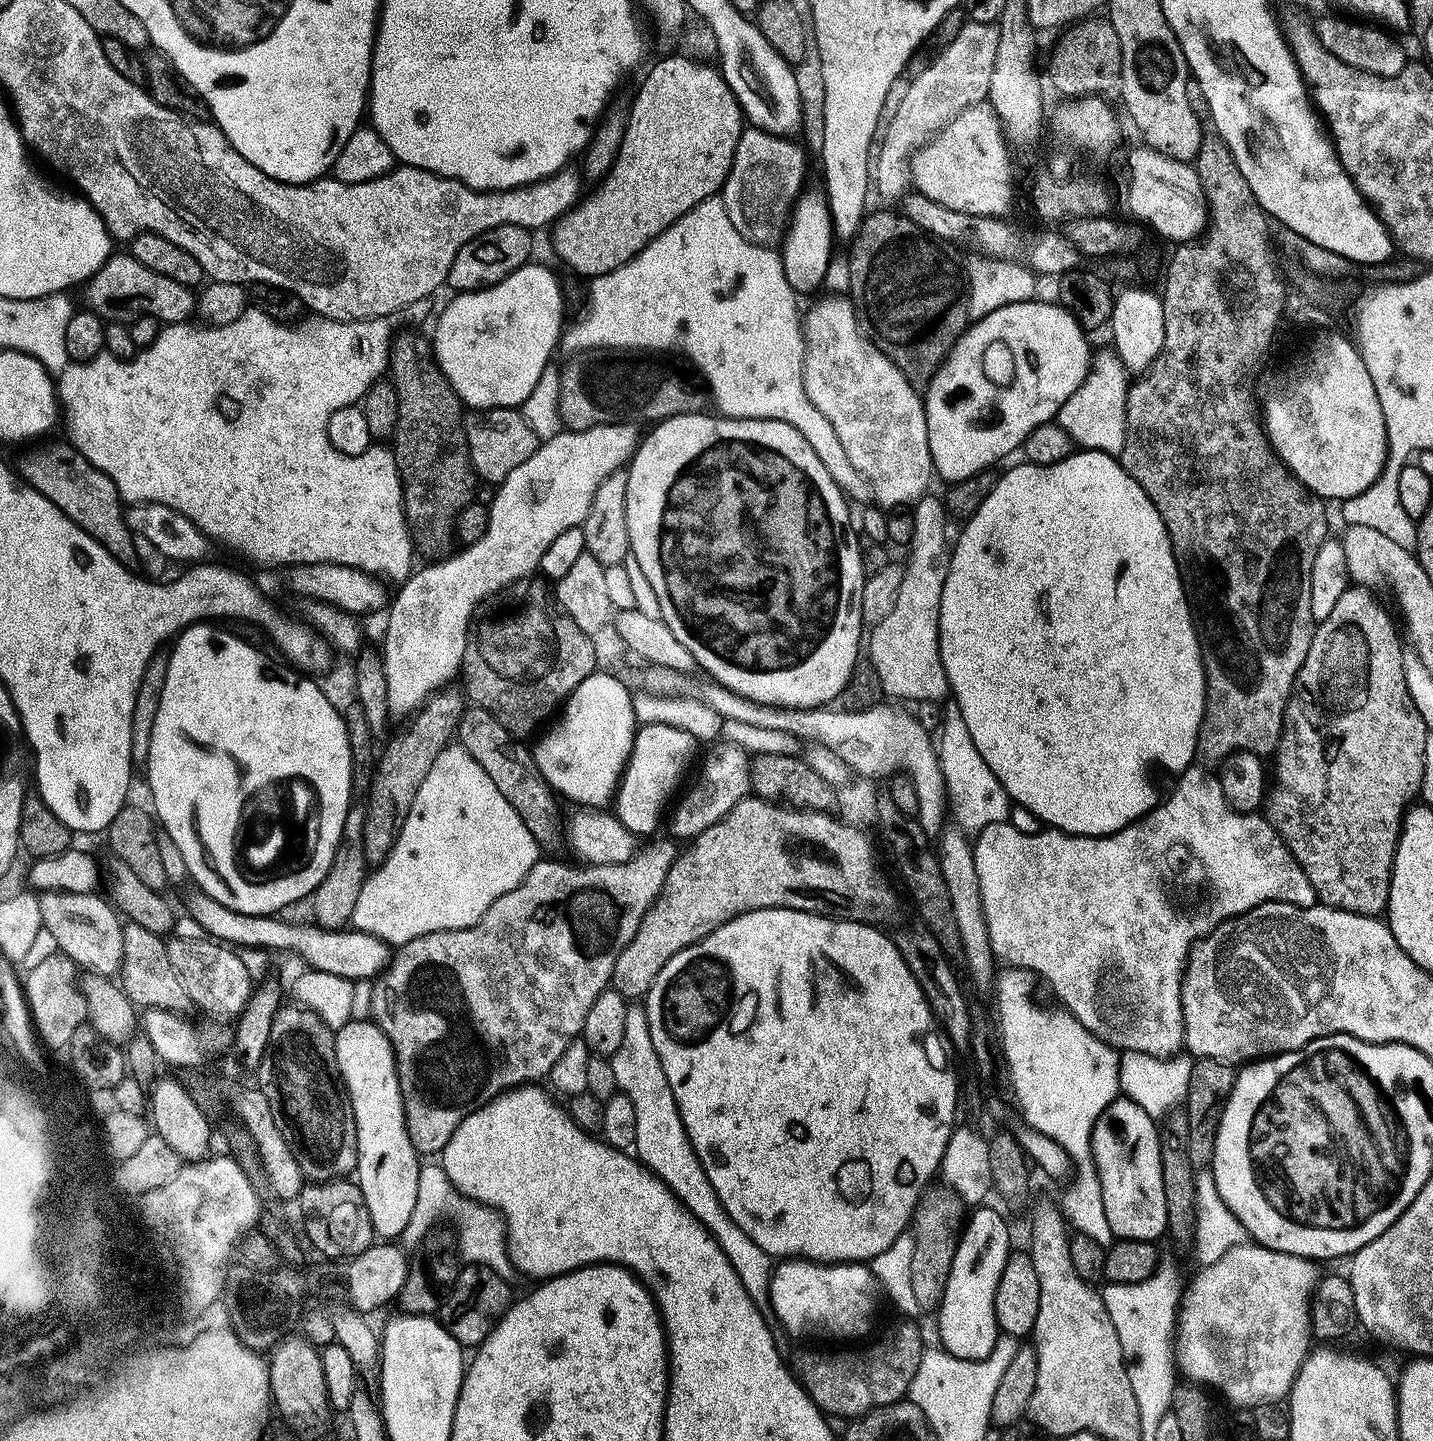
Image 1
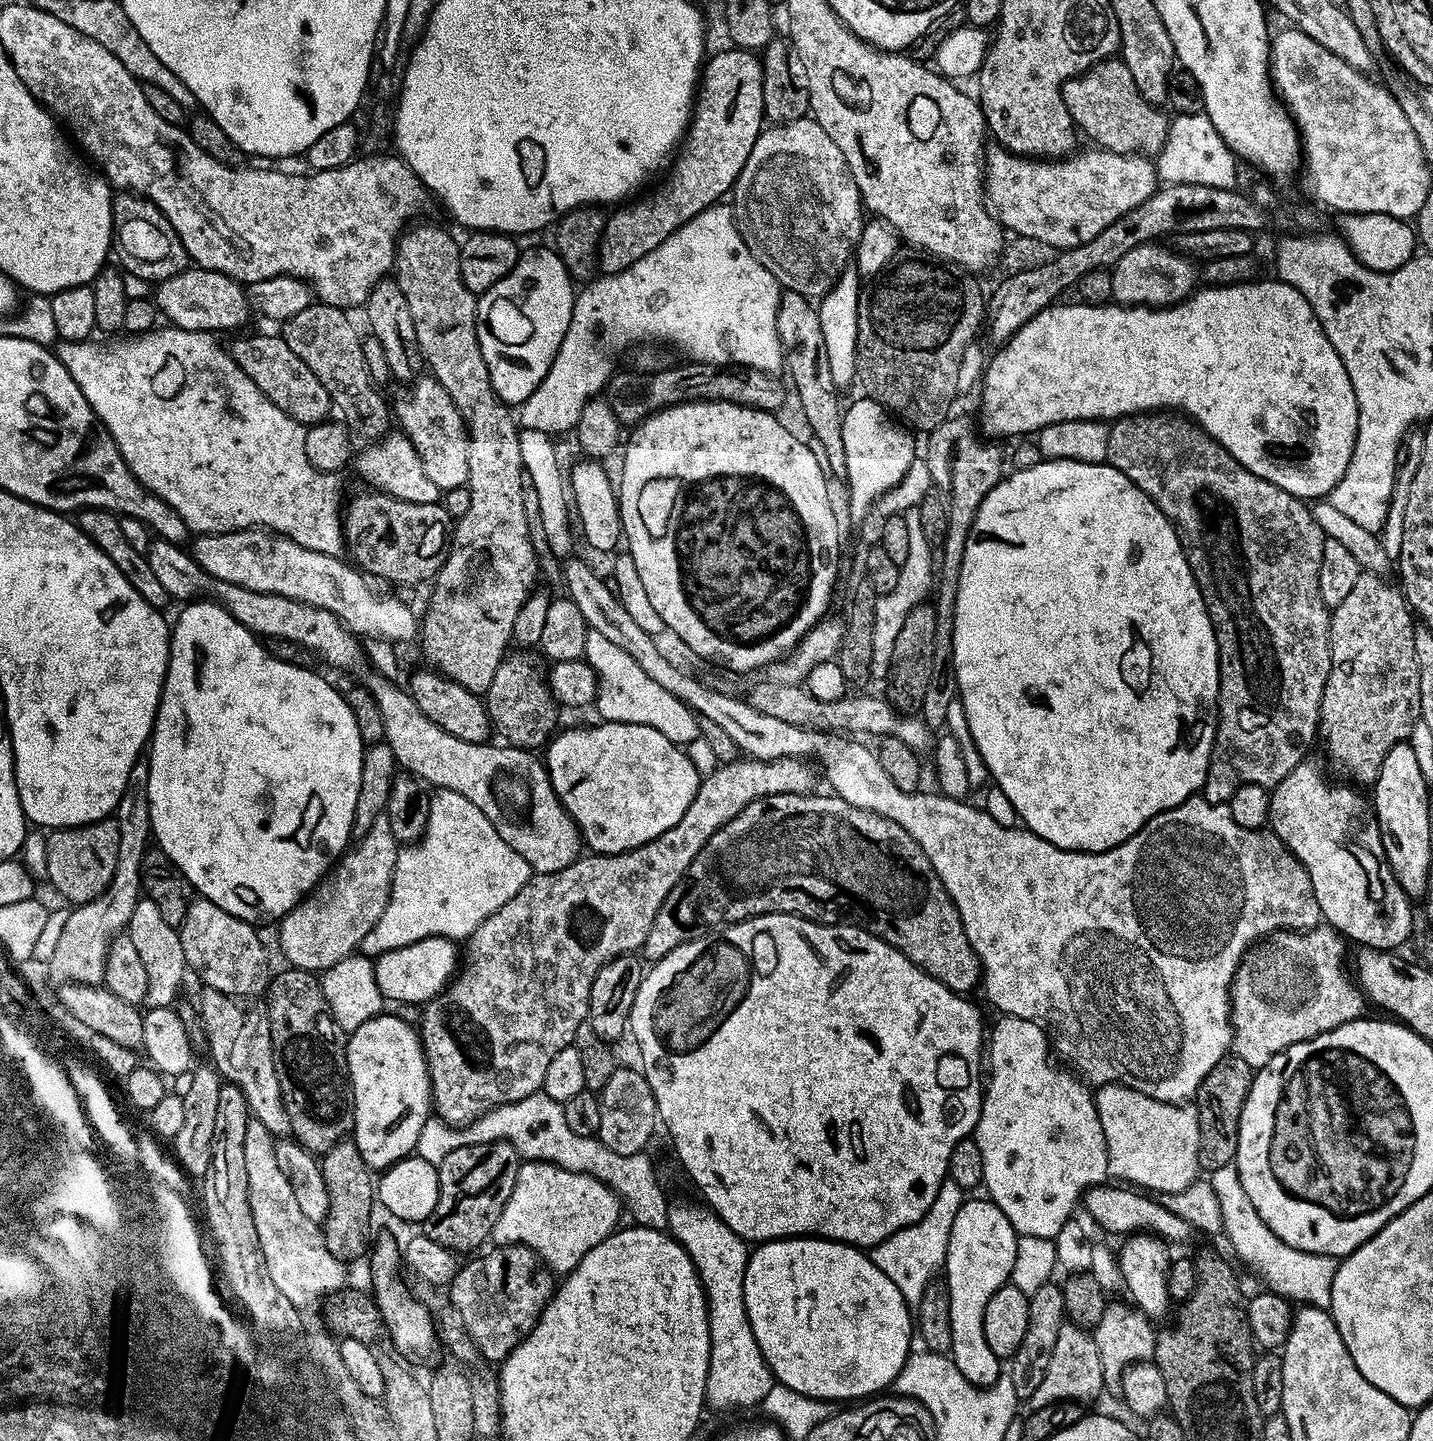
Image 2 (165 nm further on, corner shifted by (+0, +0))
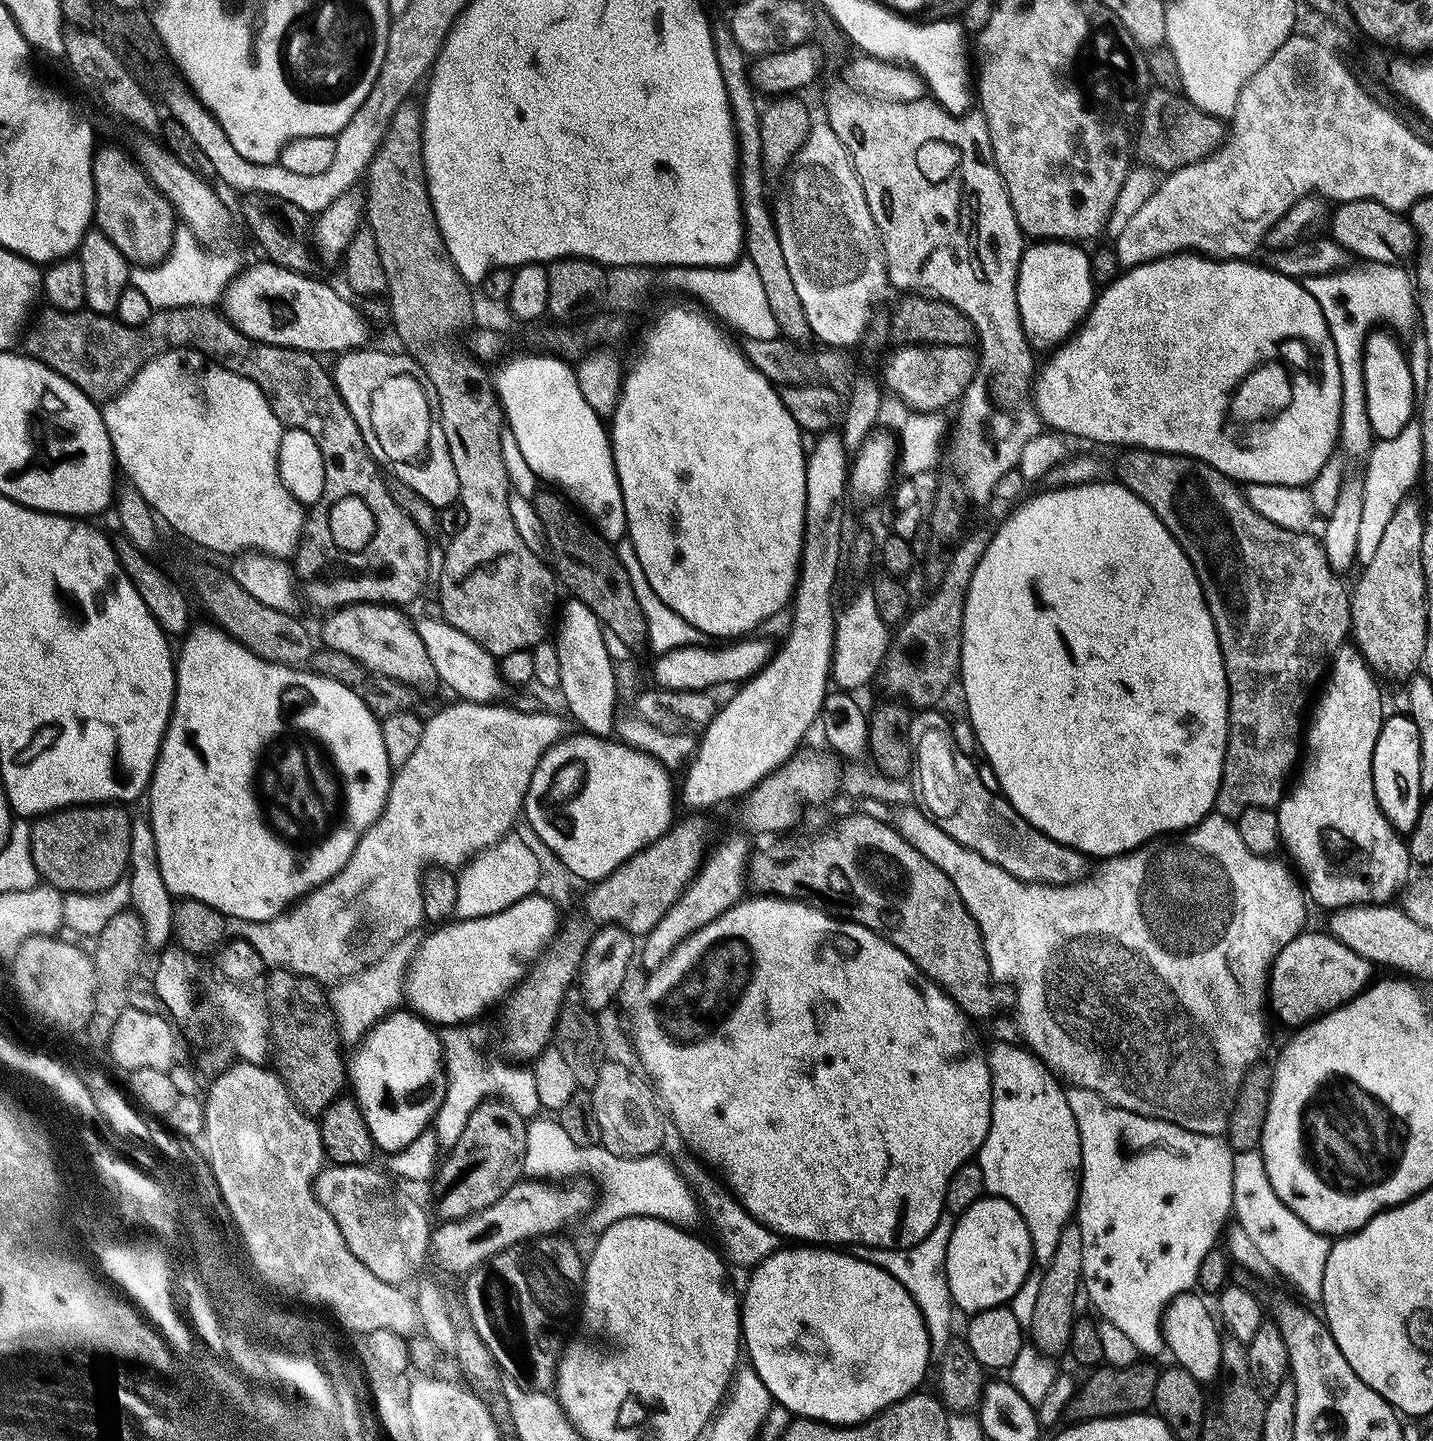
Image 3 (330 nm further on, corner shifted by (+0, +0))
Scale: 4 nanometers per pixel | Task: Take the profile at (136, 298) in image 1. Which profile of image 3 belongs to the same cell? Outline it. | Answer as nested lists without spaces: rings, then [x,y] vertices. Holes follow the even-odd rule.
[[[271,262],[264,264],[252,264],[237,272],[228,283],[222,297],[222,311],[231,324],[242,334],[254,338],[258,342],[266,342],[274,346],[286,346],[297,348],[303,352],[321,354],[320,352],[332,352],[331,354],[343,354],[365,347],[370,333],[370,325],[365,320],[361,309],[351,304],[340,292],[335,292],[328,284],[315,280],[315,275],[303,272],[291,272]]]

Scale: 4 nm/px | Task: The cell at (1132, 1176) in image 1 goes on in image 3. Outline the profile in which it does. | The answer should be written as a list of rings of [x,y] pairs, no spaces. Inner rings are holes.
[[[1195,1291],[1178,1293],[1164,1310],[1162,1331],[1167,1355],[1172,1355],[1176,1359],[1173,1361],[1185,1368],[1201,1386],[1208,1386],[1215,1376],[1221,1375],[1222,1328],[1210,1304],[1203,1299],[1207,1300]]]

